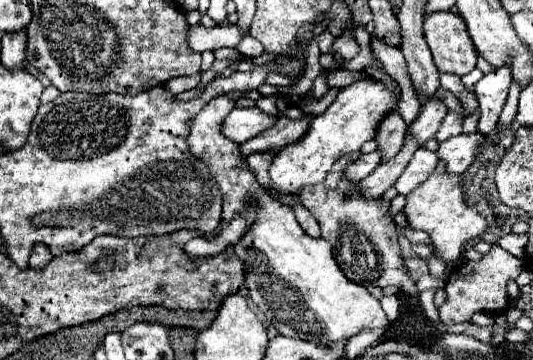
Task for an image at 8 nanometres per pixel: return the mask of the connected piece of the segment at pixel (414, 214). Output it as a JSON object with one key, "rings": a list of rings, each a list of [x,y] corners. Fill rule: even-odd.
{"rings":[[[441,164],[433,170],[433,174],[423,184],[419,184],[413,192],[407,194],[407,204],[403,208],[403,214],[405,214],[405,220],[411,230],[429,232],[439,258],[447,266],[455,264],[459,260],[459,254],[465,248],[465,244],[469,240],[477,238],[487,228],[485,218],[477,210],[473,210],[465,204],[461,176],[445,174],[445,168]]]}

